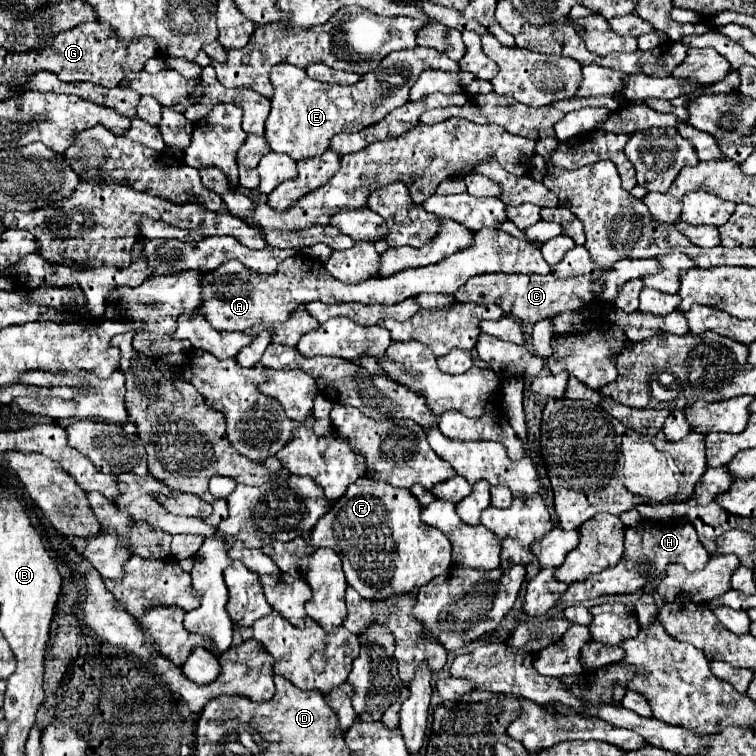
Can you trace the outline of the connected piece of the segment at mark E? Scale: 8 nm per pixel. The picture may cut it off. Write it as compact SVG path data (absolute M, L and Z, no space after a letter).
M413 47L387 55L377 71L361 77L355 85L321 83L307 77L307 73L295 65L279 63L271 69L271 83L275 95L271 97L271 113L265 123L265 139L275 153L287 153L295 161L321 155L337 133L355 133L371 123L377 123L393 109L407 103L407 95L417 77L427 69L459 71L459 63L447 55L429 49Z

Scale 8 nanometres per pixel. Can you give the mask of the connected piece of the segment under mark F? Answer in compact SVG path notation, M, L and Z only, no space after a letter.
M359 477L347 487L345 495L339 497L311 529L309 539L315 547L335 549L343 561L347 583L365 599L387 599L393 593L417 591L451 567L451 543L439 529L421 521L421 505L415 495L411 495L409 489L391 487L389 483L379 483L369 477Z

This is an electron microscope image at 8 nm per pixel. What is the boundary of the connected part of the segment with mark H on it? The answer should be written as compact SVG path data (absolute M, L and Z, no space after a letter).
M669 519L669 521L641 521L635 527L629 527L625 533L625 553L615 567L607 571L589 575L583 583L571 583L567 593L563 595L565 605L573 605L585 599L595 599L599 595L613 593L633 593L645 587L651 579L659 577L669 563L681 563L685 569L701 569L709 561L709 553L699 543L699 537L693 525L685 519Z

